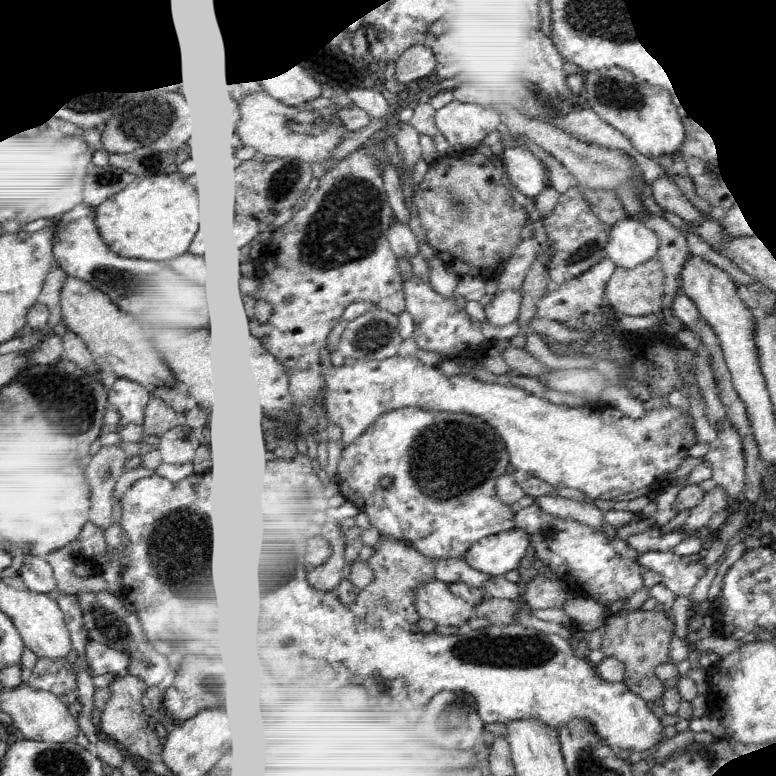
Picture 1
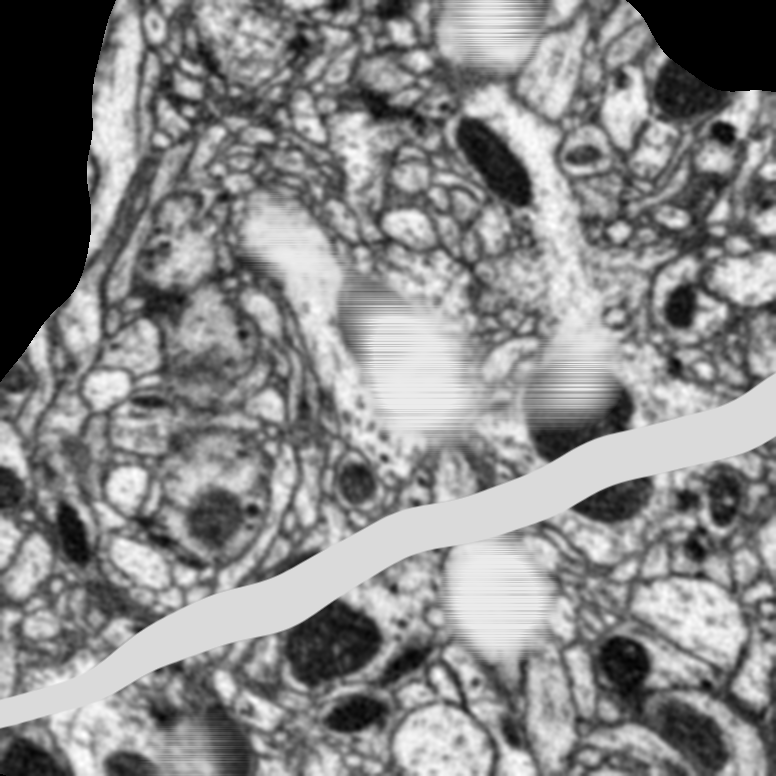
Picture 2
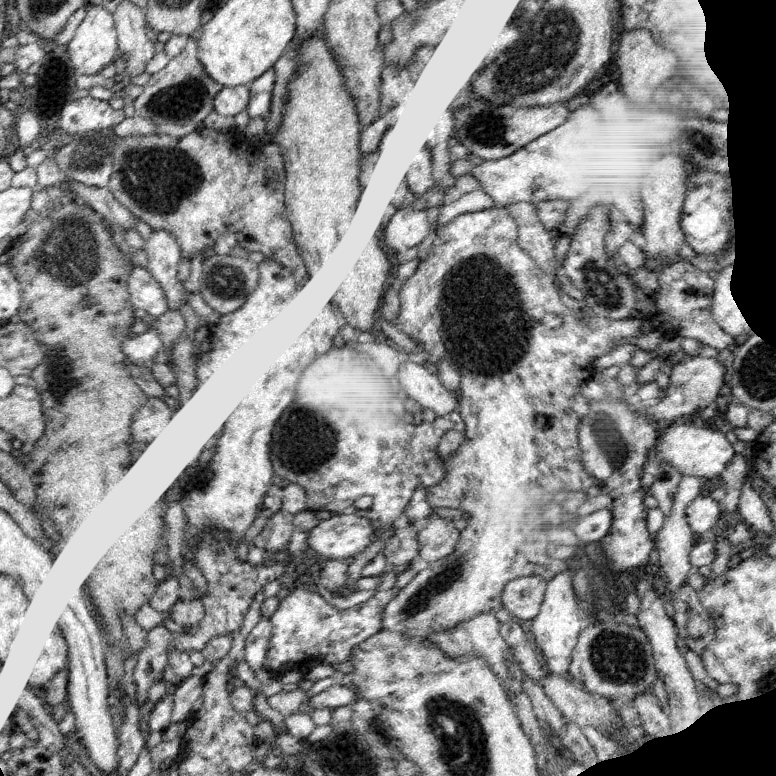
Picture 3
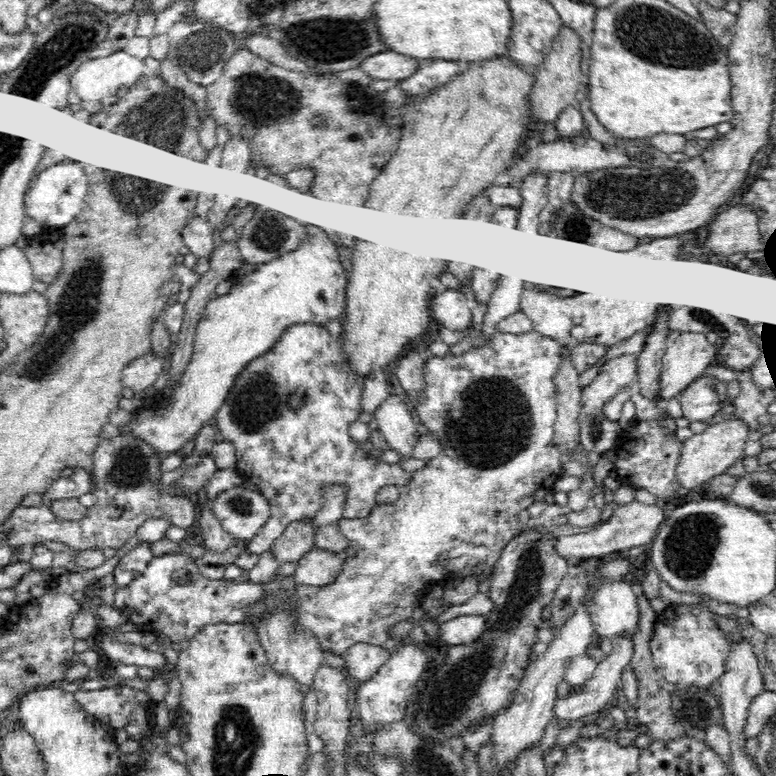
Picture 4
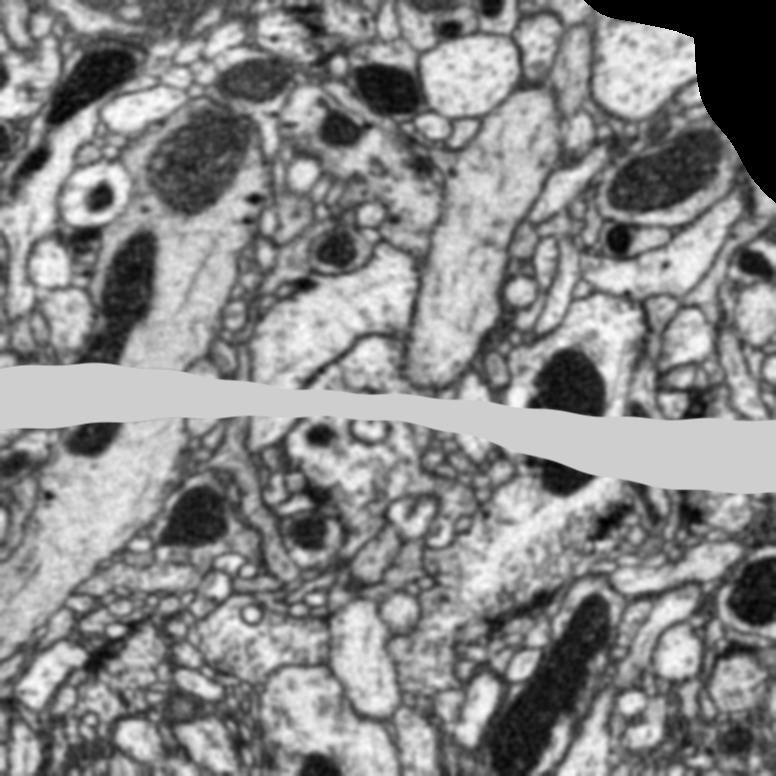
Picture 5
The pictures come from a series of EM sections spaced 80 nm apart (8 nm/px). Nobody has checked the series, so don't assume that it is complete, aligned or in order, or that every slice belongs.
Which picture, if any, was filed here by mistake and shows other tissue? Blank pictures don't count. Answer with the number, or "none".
none

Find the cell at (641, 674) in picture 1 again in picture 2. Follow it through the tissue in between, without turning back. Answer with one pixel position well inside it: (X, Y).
(384, 79)

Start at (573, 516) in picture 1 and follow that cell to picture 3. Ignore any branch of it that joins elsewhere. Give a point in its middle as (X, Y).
(278, 531)

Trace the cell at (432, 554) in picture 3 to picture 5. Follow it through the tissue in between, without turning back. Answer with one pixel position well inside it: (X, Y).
(402, 612)

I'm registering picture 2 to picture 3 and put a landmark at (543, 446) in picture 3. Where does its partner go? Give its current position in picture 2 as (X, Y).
(612, 296)

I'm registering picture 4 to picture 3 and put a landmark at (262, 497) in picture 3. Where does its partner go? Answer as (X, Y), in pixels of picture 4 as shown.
(193, 444)

